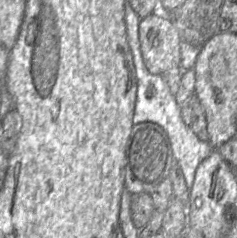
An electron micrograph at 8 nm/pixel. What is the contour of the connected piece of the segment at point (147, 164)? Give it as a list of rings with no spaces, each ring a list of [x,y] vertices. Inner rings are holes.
[[[144,122],[132,127],[126,146],[125,189],[132,195],[150,194],[163,180],[169,177],[174,165],[174,156],[169,138],[156,123]]]

